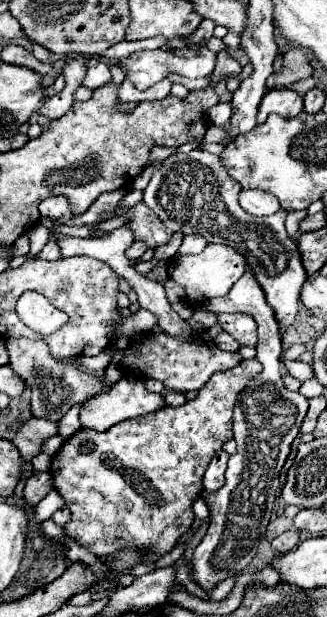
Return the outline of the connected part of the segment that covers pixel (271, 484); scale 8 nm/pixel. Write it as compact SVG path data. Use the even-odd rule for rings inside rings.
M250 269L240 277L230 293L220 299L210 299L202 305L214 313L226 313L232 309L234 313L252 315L258 323L258 347L256 359L262 363L262 373L256 375L238 395L234 407L234 439L238 443L236 453L228 459L226 469L226 485L216 493L204 491L202 497L210 509L210 527L196 547L192 559L192 579L204 589L210 591L218 581L228 579L230 575L240 573L250 559L256 555L262 533L268 527L276 489L280 485L278 477L290 453L292 441L300 433L300 425L308 411L308 399L300 393L288 391L282 383L282 337L278 331L278 323L272 319L272 309L264 299L264 291L260 283L256 283ZM238 565L238 571L236 571Z

